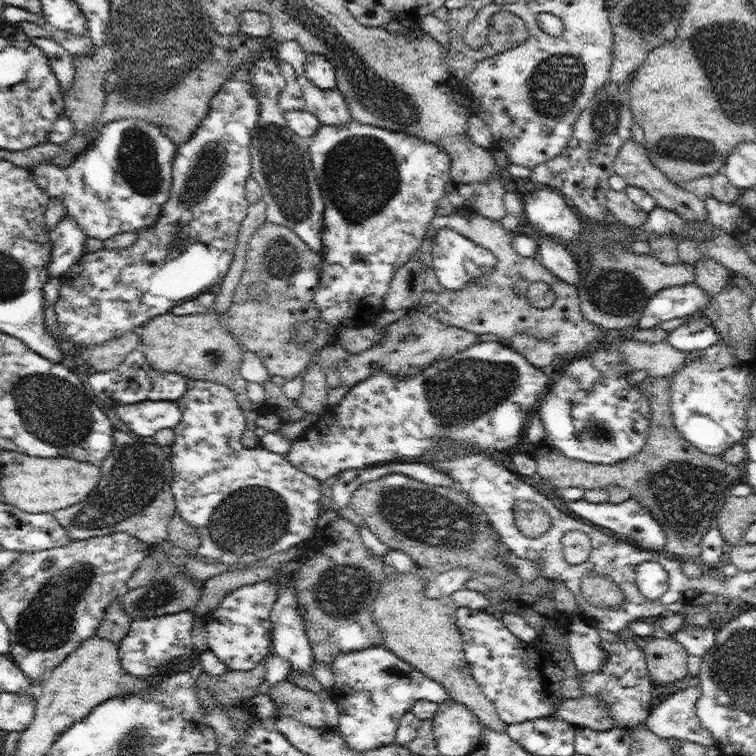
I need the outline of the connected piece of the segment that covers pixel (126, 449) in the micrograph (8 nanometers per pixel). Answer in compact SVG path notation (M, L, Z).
M116 430L113 432L114 448L111 450L109 463L101 466L101 477L97 487L82 503L76 503L66 508L55 510L56 520L71 534L73 540L125 532L140 539L140 542L150 546L160 546L167 543L167 526L170 517L175 513L175 500L171 491L173 468L168 454L160 449L158 443L146 442L146 437Z

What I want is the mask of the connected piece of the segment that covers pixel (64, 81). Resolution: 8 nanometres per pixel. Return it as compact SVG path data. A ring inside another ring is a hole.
M53 36L33 38L31 43L40 48L46 58L49 58L52 71L64 96L74 82L75 68L72 55Z

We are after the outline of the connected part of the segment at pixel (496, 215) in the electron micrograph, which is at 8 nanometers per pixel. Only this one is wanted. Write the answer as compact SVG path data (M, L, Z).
M499 177L492 178L489 182L470 182L470 186L476 190L476 200L472 207L477 214L486 216L490 220L502 220L506 216L506 207L504 206L503 179Z

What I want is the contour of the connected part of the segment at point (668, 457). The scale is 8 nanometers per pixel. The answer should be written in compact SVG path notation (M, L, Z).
M647 376L640 388L651 406L651 423L646 446L635 457L612 465L585 463L568 458L547 441L536 444L529 454L536 458L538 452L544 454L550 449L551 456L542 464L542 476L546 478L546 468L550 468L560 480L565 480L560 484L562 488L609 490L623 486L640 505L651 510L664 529L667 540L663 551L668 556L698 561L702 537L715 519L716 502L723 500L731 487L743 482L745 469L741 464L729 465L721 457L703 453L677 431L670 406L671 380L668 377Z

